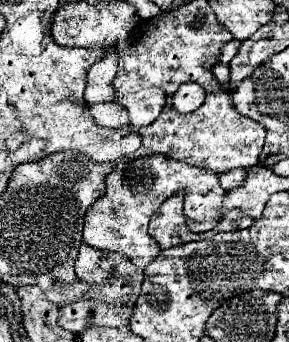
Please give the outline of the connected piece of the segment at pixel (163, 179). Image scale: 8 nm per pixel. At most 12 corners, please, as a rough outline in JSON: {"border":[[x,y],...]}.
{"border":[[152,154],[106,178],[84,242],[144,270],[160,252],[150,218],[184,190],[194,233],[214,230],[216,172]]}

